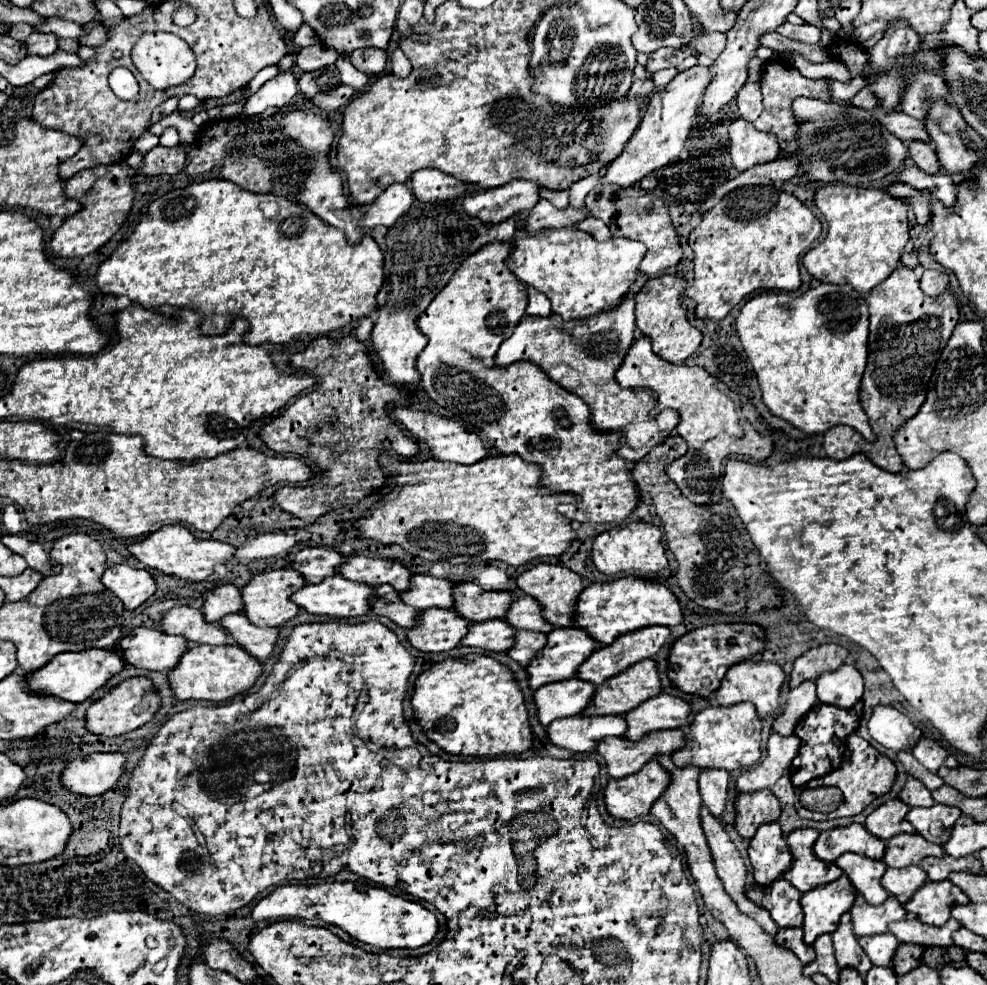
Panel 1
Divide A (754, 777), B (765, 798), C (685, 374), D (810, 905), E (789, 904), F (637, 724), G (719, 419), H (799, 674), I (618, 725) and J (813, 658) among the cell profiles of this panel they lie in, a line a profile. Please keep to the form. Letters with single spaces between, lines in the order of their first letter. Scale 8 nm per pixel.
A
B
C G
D
E
F
H J
I

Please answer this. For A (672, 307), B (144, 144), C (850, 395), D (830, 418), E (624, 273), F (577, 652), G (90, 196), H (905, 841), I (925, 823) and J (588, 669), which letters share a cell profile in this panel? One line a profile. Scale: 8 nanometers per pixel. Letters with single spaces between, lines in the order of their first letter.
A
B
C D
E
F
G
H
I
J

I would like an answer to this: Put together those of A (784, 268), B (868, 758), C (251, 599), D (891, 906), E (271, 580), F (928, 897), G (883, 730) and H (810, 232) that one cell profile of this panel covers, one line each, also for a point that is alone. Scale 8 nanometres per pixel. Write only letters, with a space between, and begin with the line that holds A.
A H
B
C E
D
F
G

